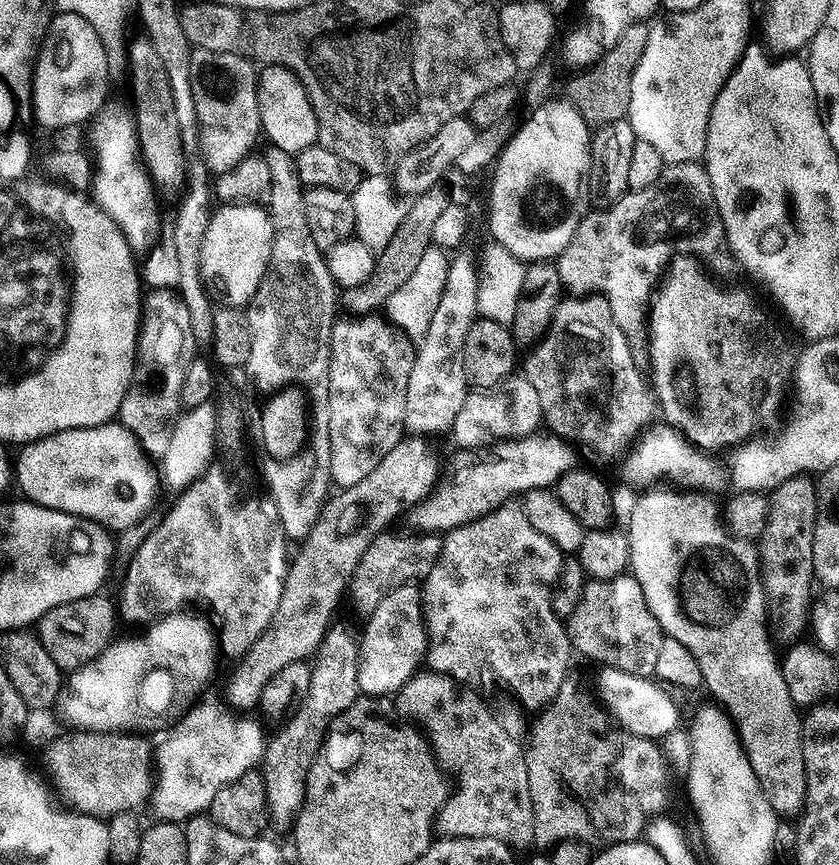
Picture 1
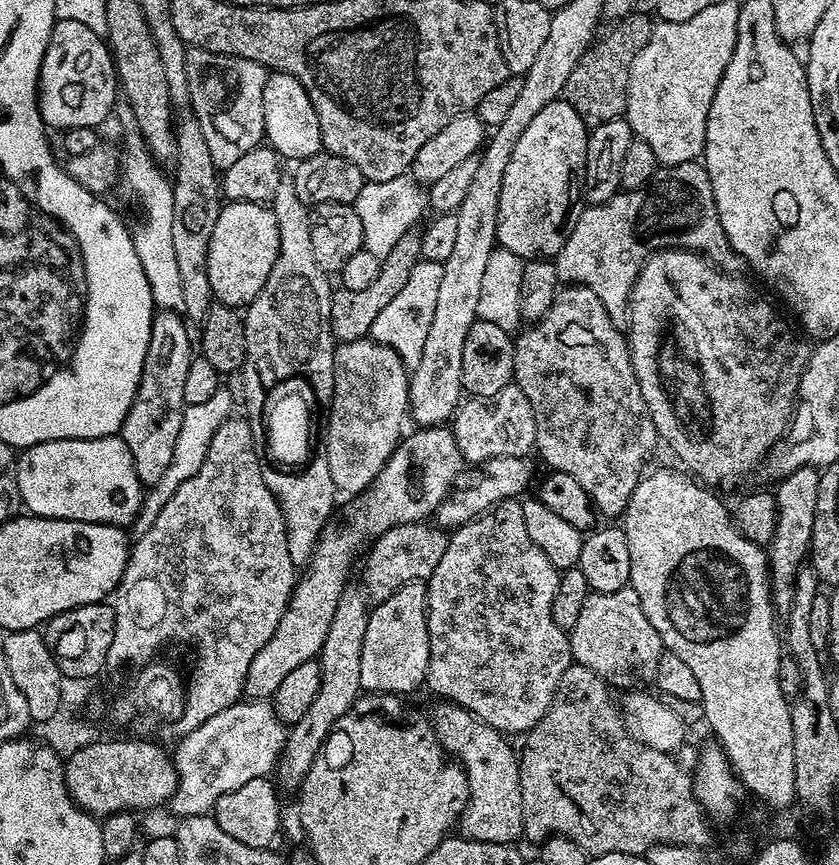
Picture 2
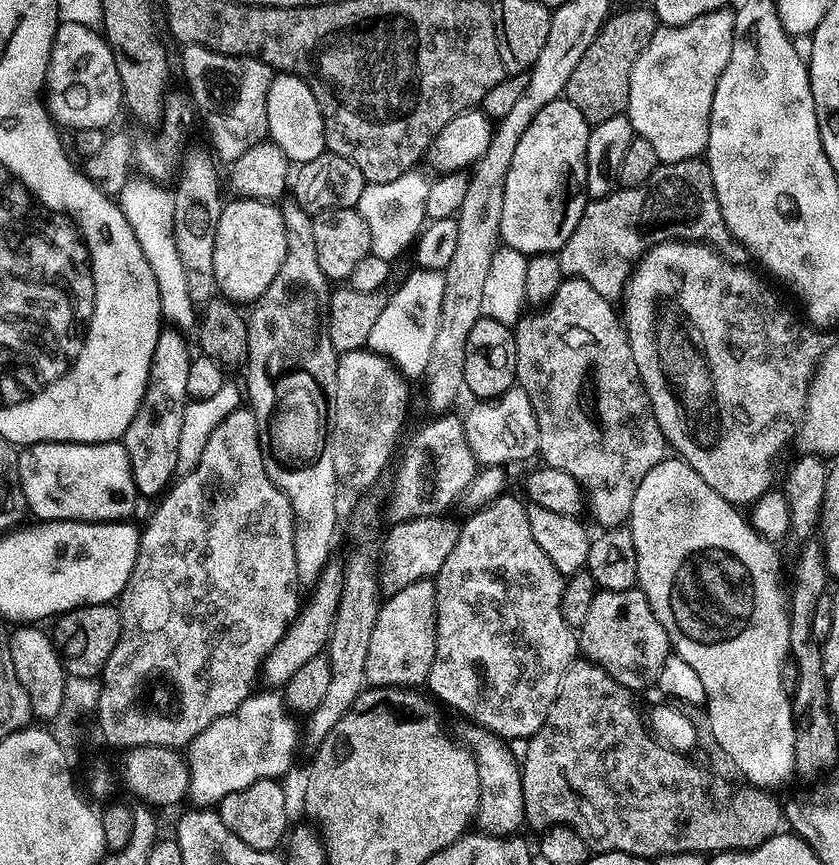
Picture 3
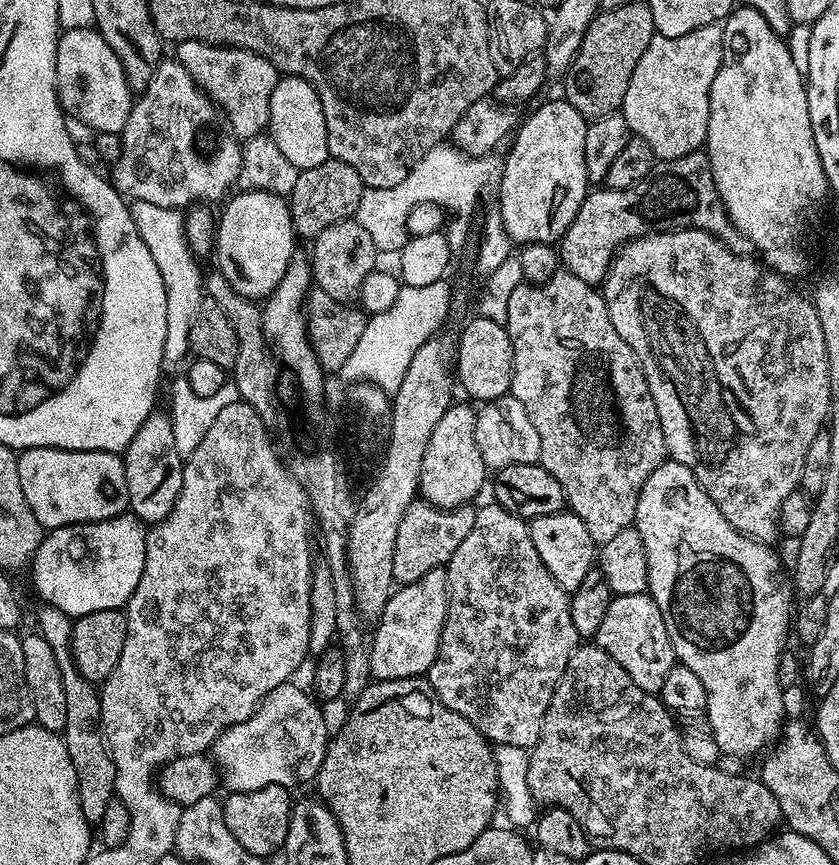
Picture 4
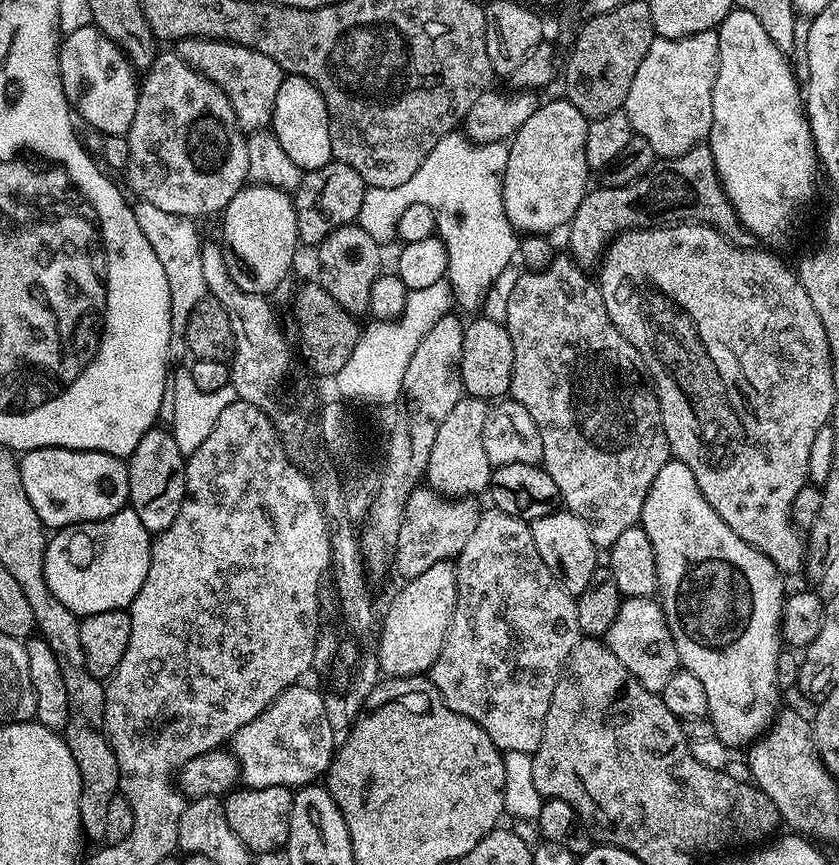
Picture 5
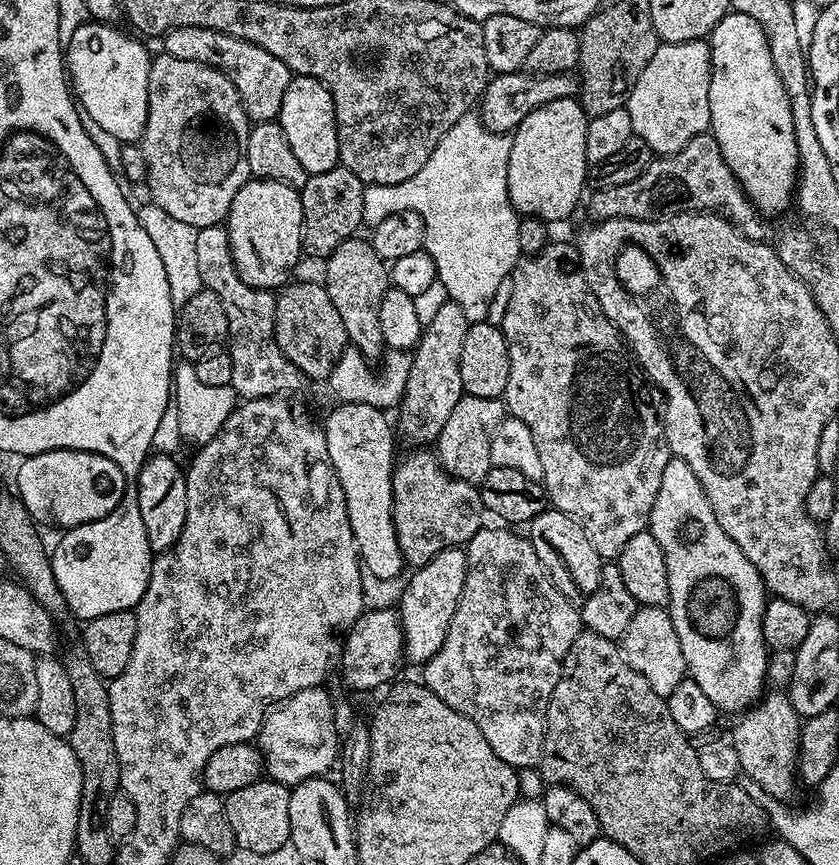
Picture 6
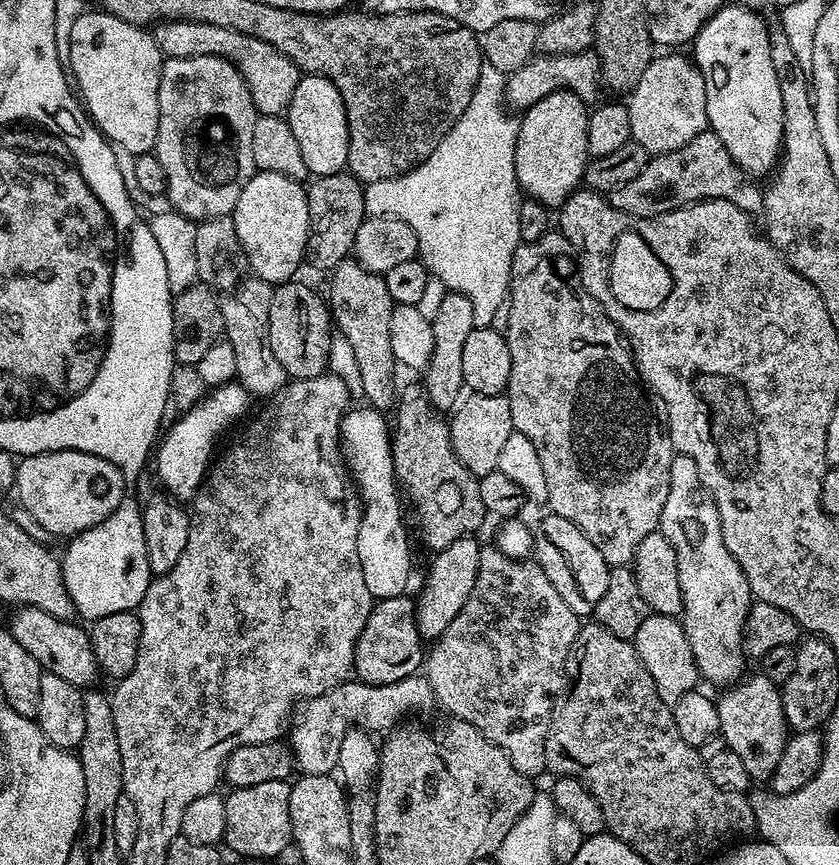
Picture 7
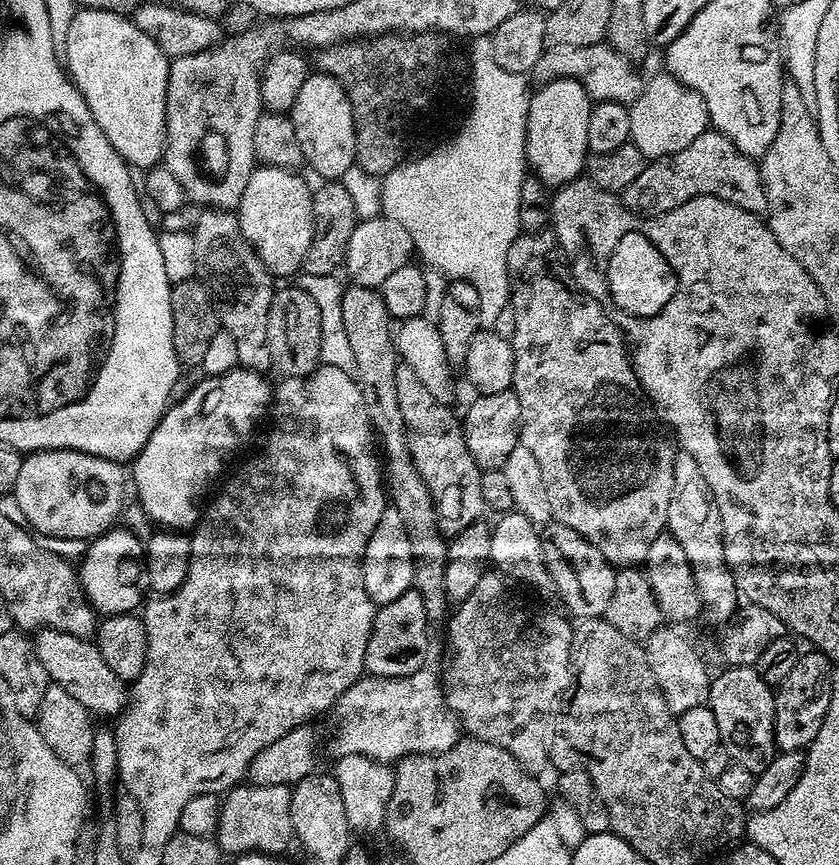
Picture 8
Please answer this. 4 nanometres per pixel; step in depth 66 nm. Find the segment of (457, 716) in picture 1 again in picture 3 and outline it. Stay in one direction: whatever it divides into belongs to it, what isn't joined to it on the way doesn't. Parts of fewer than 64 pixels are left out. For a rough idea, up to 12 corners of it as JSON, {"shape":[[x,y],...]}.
{"shape":[[469,727],[480,778],[475,823],[489,836],[525,827],[520,764],[493,732]]}

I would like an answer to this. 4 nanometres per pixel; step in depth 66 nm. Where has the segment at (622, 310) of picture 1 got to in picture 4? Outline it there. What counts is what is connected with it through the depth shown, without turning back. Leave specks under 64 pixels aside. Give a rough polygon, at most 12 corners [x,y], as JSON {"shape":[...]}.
{"shape":[[704,150],[589,191],[558,251],[600,286],[624,245],[680,228],[756,252]]}

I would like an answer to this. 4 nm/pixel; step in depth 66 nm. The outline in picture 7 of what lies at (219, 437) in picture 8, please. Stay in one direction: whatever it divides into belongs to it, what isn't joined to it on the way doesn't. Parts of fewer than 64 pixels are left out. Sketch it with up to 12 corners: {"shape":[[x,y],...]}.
{"shape":[[240,383],[211,389],[154,452],[165,493],[191,501],[216,439],[247,410]]}

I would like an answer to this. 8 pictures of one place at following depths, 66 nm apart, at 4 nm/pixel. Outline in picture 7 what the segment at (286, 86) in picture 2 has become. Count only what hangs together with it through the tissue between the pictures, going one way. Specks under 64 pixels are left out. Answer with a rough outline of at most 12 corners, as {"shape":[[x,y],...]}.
{"shape":[[301,75],[286,113],[313,177],[348,167],[346,106]]}

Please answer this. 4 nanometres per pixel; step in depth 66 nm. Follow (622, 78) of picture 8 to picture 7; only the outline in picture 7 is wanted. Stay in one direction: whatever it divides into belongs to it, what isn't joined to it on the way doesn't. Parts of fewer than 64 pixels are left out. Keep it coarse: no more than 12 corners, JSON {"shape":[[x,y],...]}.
{"shape":[[595,51],[533,55],[507,73],[504,103],[523,110],[546,94],[601,99]]}

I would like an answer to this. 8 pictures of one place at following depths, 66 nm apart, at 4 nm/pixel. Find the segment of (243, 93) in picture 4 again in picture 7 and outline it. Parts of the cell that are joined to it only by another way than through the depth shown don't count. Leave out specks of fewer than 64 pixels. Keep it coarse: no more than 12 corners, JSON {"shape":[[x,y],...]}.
{"shape":[[159,21],[165,57],[220,56],[242,74],[259,115],[284,116],[302,73],[250,34]]}

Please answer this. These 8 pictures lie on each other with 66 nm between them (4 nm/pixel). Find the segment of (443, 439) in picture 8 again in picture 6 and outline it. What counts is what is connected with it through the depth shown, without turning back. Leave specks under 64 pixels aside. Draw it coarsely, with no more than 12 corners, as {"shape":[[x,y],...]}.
{"shape":[[435,451],[392,470],[404,563],[418,569],[485,527],[479,487]]}

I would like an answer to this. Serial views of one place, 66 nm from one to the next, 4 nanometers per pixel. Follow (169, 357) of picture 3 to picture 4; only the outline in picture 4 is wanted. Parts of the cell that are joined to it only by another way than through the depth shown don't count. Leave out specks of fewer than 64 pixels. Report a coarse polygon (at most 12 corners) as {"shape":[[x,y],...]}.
{"shape":[[153,410],[122,459],[145,525],[174,510],[184,461],[172,417]]}

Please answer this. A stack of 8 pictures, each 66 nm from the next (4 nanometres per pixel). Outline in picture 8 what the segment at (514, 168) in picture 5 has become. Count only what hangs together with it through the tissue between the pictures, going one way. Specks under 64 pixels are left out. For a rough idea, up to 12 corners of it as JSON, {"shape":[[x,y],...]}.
{"shape":[[570,78],[531,93],[524,158],[541,185],[585,171],[593,103]]}

